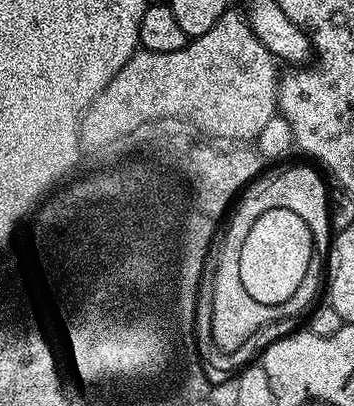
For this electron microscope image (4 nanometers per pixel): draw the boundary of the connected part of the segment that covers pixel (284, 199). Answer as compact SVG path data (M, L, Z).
M313 165L310 166L292 166L276 172L265 171L243 188L237 197L236 206L254 217L261 216L272 209L293 211L306 222L307 228L312 232L315 251L324 254L327 253L332 242L330 190L322 180L323 175Z

